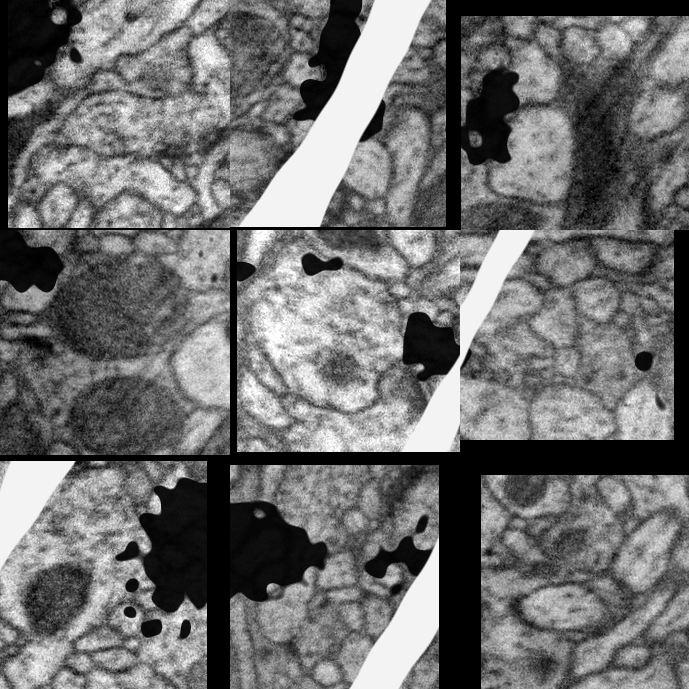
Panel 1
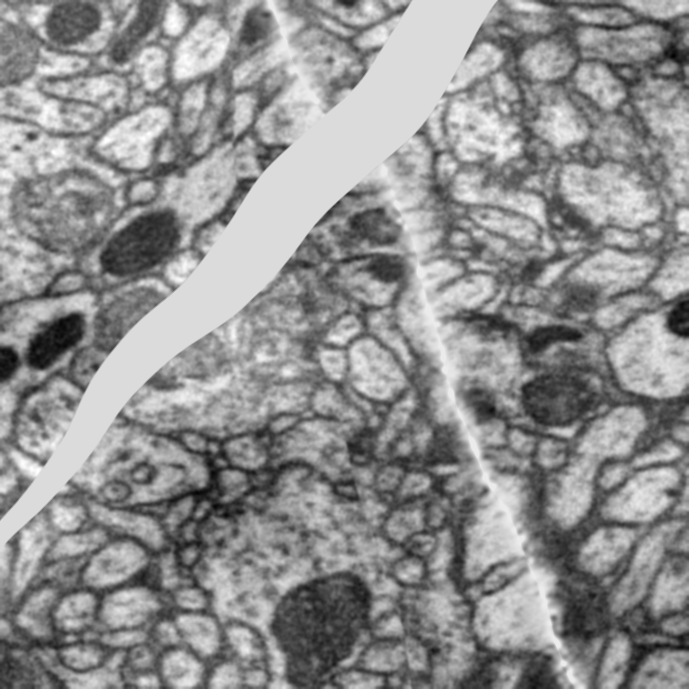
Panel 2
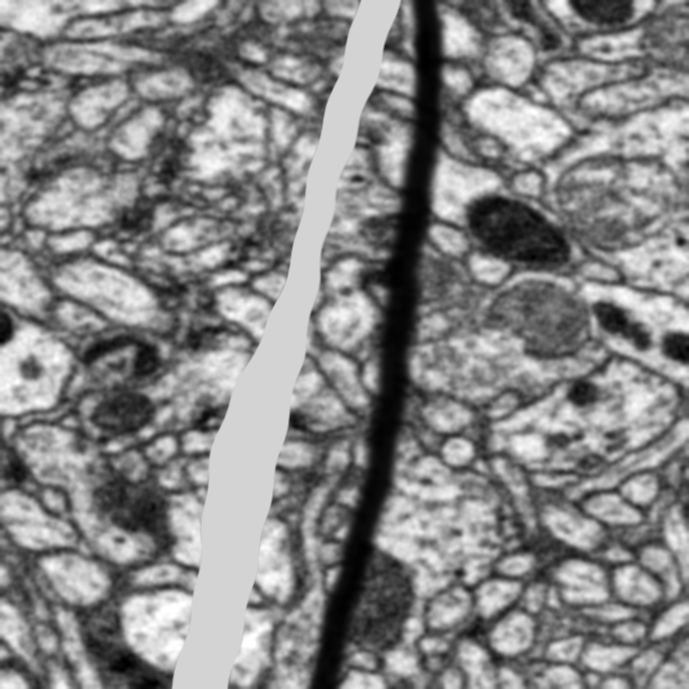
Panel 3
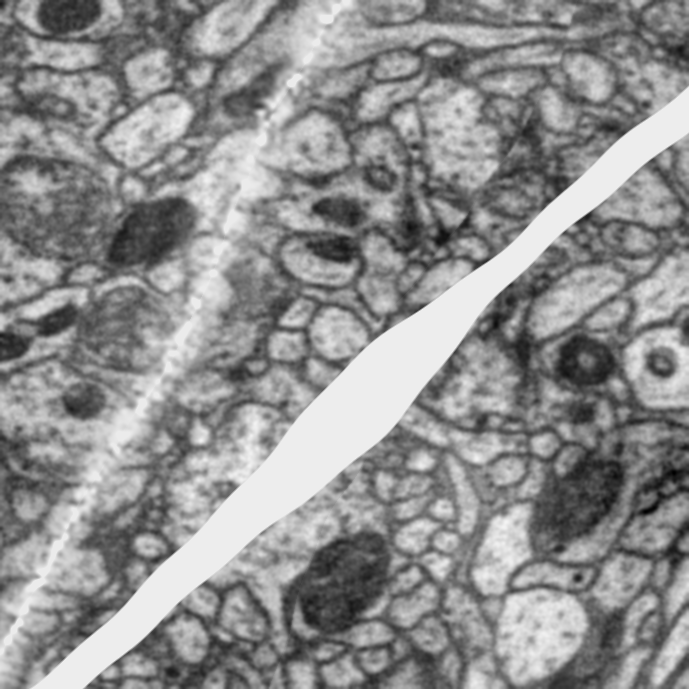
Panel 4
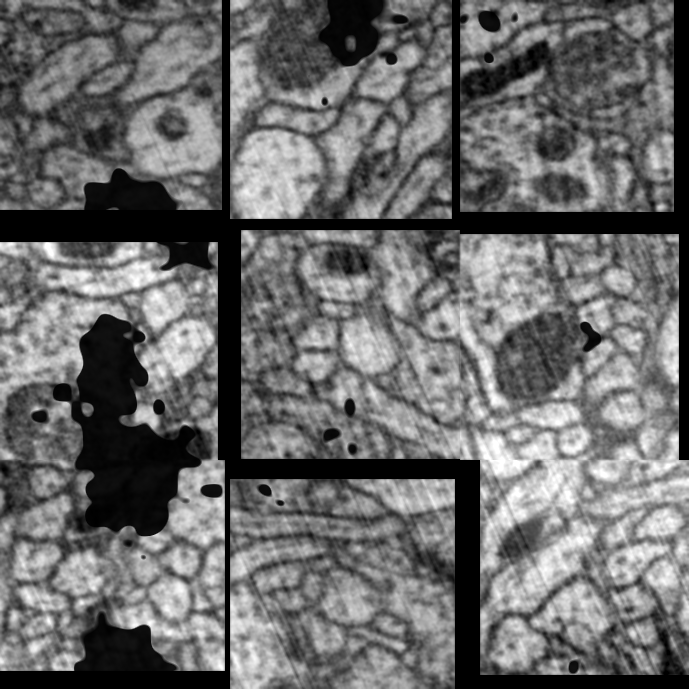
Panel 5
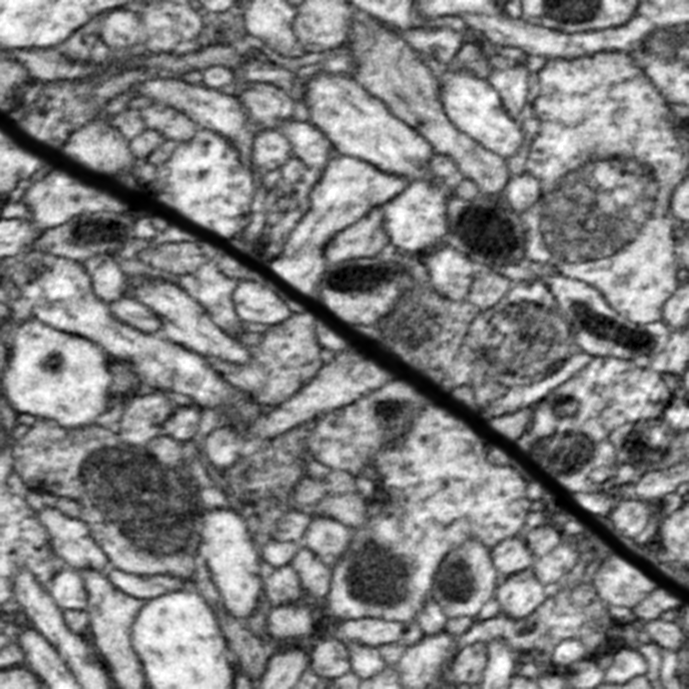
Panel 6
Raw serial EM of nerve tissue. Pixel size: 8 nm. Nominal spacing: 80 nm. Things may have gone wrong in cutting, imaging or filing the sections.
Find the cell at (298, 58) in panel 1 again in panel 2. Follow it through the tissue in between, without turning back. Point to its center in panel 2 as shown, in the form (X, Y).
(349, 327)

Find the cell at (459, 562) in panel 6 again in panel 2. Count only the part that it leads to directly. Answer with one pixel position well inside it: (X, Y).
(243, 643)

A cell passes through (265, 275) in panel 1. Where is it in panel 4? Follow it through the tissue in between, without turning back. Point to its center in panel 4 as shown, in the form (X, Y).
(315, 149)

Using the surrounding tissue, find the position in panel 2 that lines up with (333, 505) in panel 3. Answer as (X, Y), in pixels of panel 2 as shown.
(427, 498)

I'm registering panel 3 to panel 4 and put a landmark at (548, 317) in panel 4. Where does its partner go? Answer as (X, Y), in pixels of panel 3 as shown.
(158, 323)

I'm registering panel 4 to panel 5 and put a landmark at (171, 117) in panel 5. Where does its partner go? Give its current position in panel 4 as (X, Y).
(663, 355)

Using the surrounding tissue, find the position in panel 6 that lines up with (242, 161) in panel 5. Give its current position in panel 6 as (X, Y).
(212, 625)

